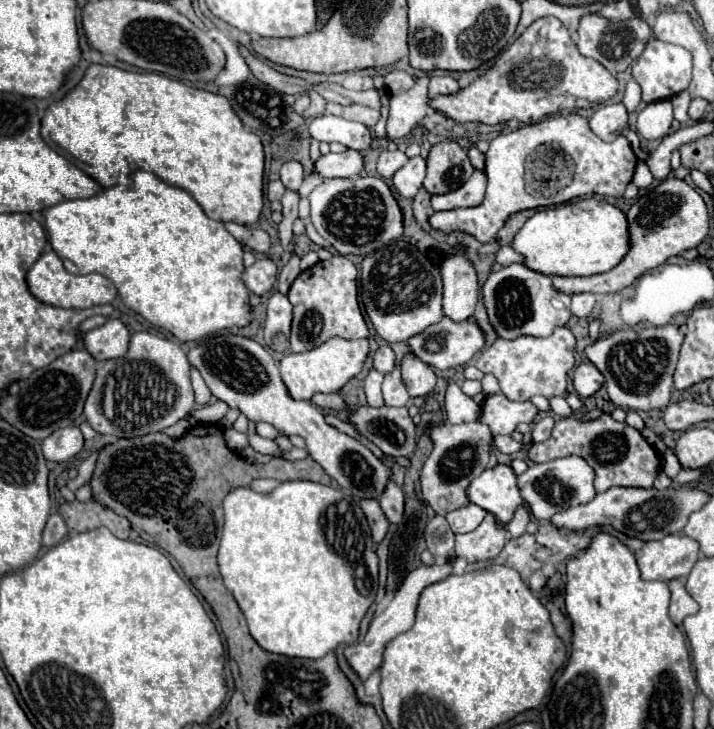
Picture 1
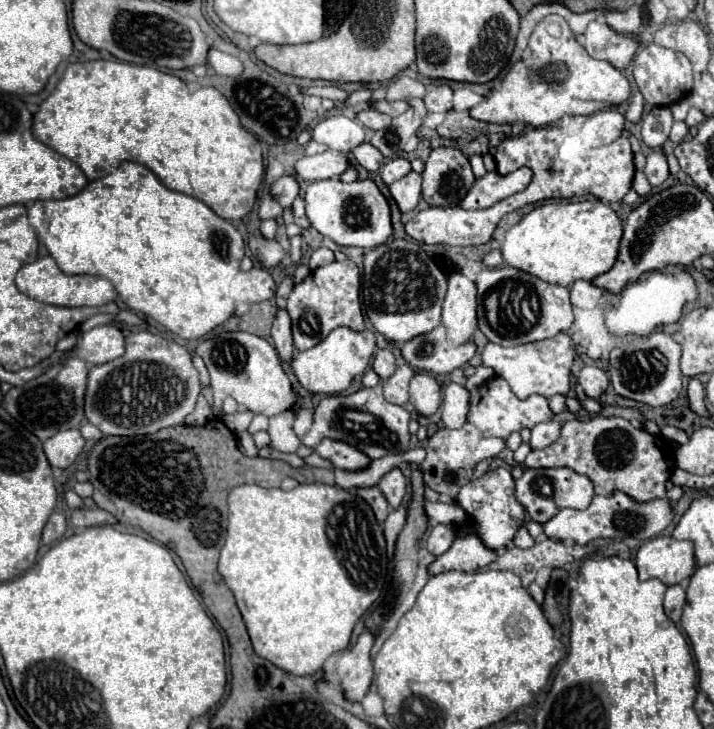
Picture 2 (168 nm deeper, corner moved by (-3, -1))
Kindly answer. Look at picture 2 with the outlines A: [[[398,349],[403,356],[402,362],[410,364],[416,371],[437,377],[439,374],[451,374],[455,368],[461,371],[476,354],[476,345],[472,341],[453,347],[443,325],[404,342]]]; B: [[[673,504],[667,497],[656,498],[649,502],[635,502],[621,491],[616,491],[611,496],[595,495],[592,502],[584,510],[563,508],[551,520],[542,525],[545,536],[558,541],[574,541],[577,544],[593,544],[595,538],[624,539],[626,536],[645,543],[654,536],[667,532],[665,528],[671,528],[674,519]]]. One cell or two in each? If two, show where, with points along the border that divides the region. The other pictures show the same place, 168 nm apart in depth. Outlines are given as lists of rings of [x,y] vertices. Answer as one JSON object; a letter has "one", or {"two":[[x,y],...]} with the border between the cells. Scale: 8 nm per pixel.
{"A":"one","B":"one"}

